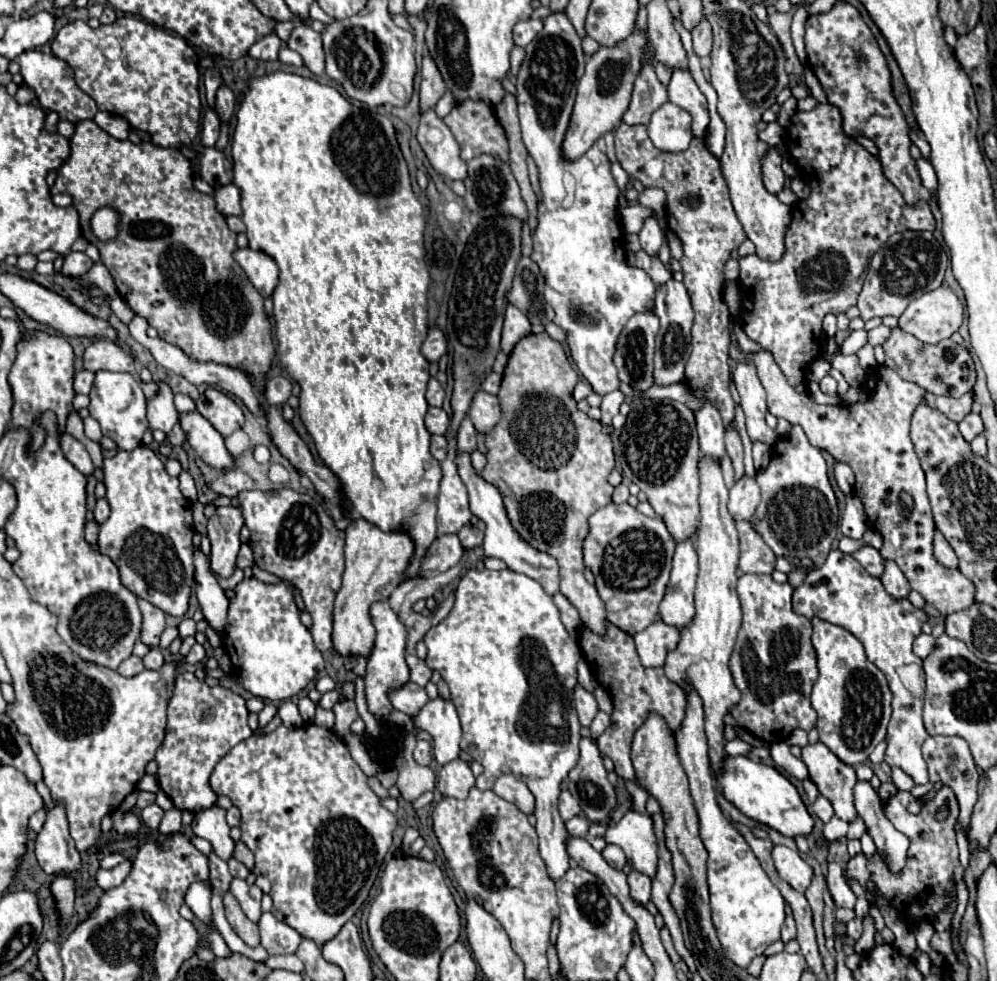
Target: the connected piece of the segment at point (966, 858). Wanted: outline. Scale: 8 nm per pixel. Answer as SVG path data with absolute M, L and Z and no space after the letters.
M946 735L928 737L922 745L922 755L924 755L924 761L928 765L930 781L948 785L960 803L960 817L958 817L960 823L958 823L958 831L956 831L956 841L960 847L960 865L962 865L962 871L966 871L968 863L970 863L970 849L968 849L968 839L966 839L968 831L966 829L968 829L968 823L972 817L972 807L976 803L976 795L978 795L976 787L978 787L978 779L980 779L976 765L974 765L974 759L970 755L968 743L962 737L946 737Z

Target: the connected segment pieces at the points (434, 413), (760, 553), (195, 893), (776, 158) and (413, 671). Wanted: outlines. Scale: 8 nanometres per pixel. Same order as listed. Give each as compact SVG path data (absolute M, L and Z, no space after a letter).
M428 407L426 427L428 427L430 433L444 435L448 431L448 425L450 425L450 419L448 419L448 415L446 415L446 411L442 407Z
M738 521L736 529L740 535L740 565L738 567L744 573L772 573L776 555L764 543L764 539L756 533L754 525L750 521Z
M192 883L186 893L186 905L192 909L192 913L208 927L214 927L212 921L212 909L210 909L210 895L212 889L208 883Z
M770 151L766 157L764 157L764 185L766 185L766 191L772 193L772 195L778 195L784 187L784 171L780 169L780 161L782 157L776 153L776 151Z
M406 655L406 663L410 667L410 681L418 683L420 687L424 687L430 677L432 677L432 671L426 667L426 663L422 659L418 659L416 655Z

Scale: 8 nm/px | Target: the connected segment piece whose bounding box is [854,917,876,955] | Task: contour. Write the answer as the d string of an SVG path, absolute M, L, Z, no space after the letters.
M866 917L864 919L864 933L862 933L862 937L856 941L856 945L854 945L854 951L858 953L858 955L866 955L868 951L872 951L874 949L874 925L872 925L872 919L870 917Z

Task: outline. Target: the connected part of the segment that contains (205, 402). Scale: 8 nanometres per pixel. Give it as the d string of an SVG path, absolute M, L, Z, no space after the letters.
M208 387L196 401L198 413L202 413L218 431L222 437L228 437L236 429L244 425L244 413L242 409L228 399L222 391Z

